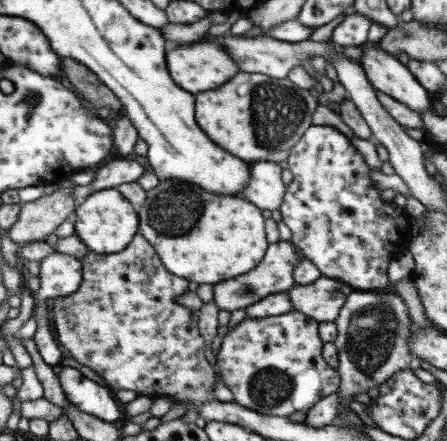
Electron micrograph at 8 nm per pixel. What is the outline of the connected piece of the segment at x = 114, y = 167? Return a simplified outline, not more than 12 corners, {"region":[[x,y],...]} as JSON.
{"region":[[111,160],[74,186],[77,205],[91,192],[135,182],[144,169],[135,160]]}

